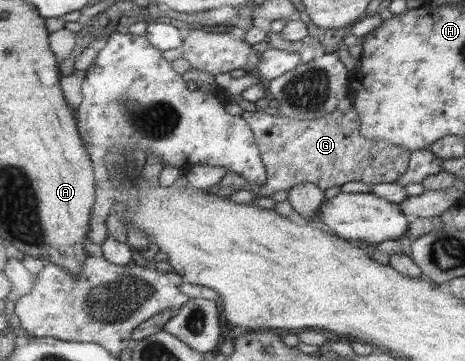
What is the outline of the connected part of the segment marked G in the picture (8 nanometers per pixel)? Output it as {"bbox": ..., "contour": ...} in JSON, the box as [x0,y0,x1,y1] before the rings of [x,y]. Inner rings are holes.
{"bbox":[220,109,409,198],"contour":[[[351,109],[346,112],[334,110],[315,120],[293,120],[279,115],[268,115],[263,113],[263,110],[243,111],[241,117],[249,125],[259,158],[264,164],[265,183],[261,187],[251,185],[240,175],[229,172],[223,178],[220,187],[233,187],[235,191],[248,190],[255,193],[255,198],[269,197],[281,190],[289,191],[295,184],[305,184],[305,182],[317,186],[321,191],[332,187],[340,188],[347,182],[362,182],[369,185],[393,183],[400,179],[401,174],[404,174],[409,166],[409,151],[384,140],[367,140],[361,136],[357,128],[357,115]]]}

